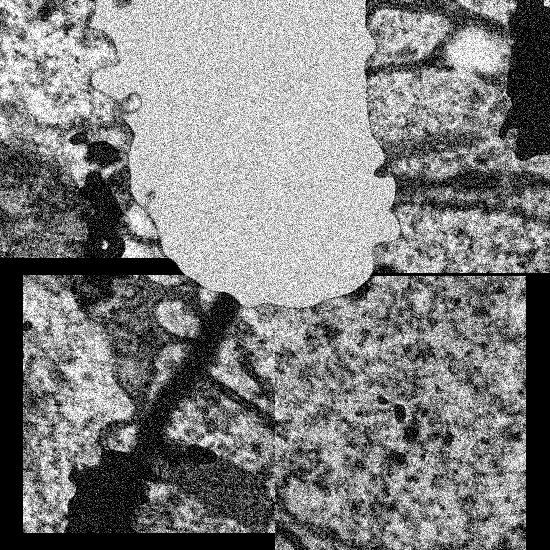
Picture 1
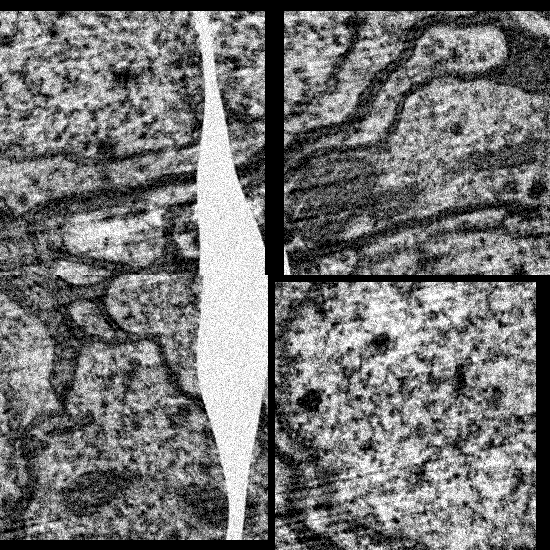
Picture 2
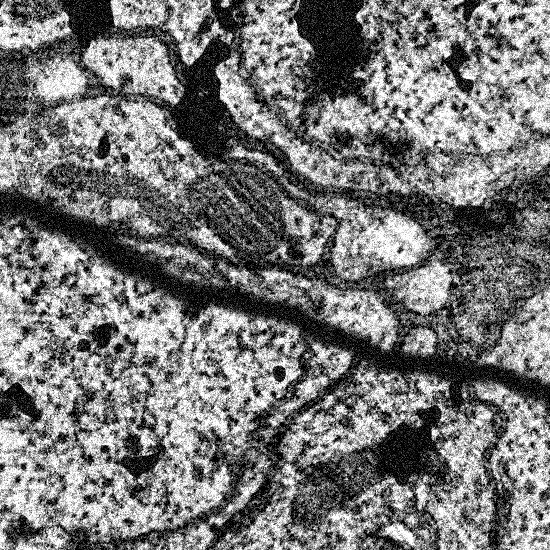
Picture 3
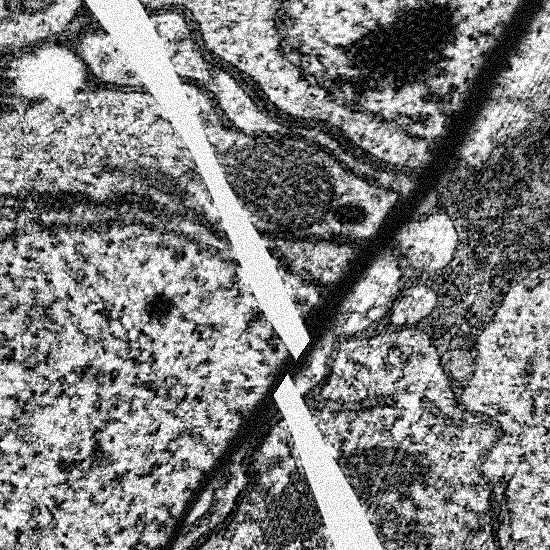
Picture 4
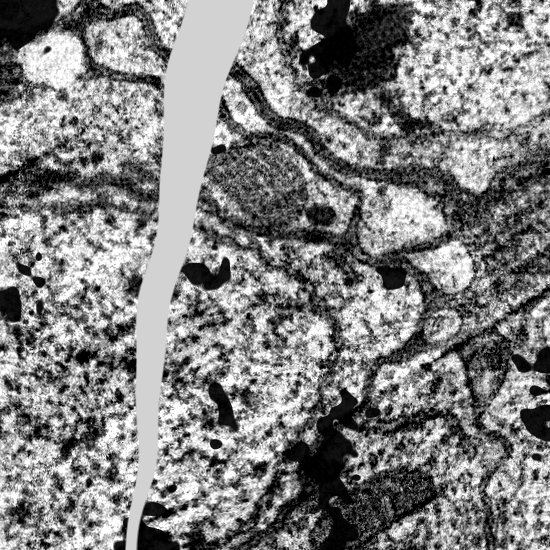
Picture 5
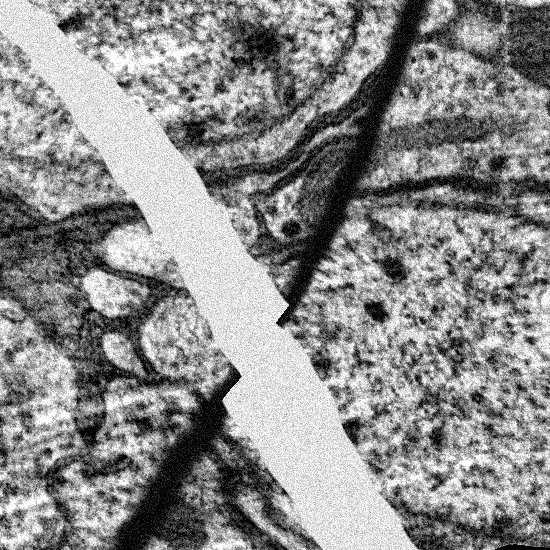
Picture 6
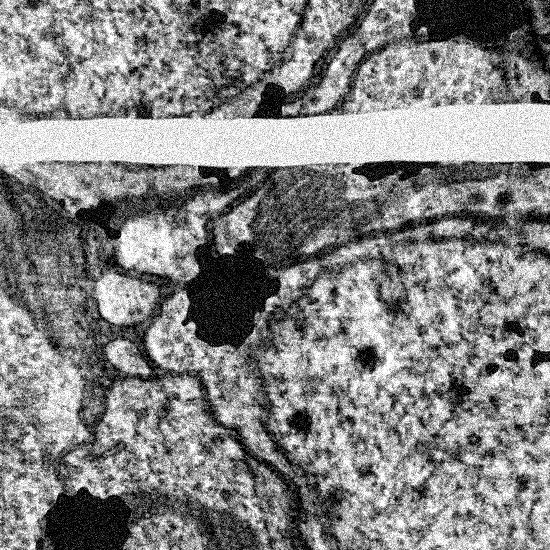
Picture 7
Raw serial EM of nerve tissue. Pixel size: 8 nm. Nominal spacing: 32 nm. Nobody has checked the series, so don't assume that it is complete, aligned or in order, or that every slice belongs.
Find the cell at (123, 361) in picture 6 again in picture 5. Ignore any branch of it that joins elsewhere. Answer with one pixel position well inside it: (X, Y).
(443, 325)

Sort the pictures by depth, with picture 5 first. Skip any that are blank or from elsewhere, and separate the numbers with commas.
5, 4, 1, 3, 6, 7, 2

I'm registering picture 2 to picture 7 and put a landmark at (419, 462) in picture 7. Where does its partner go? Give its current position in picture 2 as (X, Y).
(419, 445)

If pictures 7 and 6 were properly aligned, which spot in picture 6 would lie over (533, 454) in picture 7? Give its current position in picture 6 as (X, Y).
(542, 416)

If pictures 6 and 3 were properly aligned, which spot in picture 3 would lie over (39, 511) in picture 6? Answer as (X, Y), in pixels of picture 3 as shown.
(513, 451)

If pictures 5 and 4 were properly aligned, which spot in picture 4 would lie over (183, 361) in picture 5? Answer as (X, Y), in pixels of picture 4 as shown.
(174, 378)

